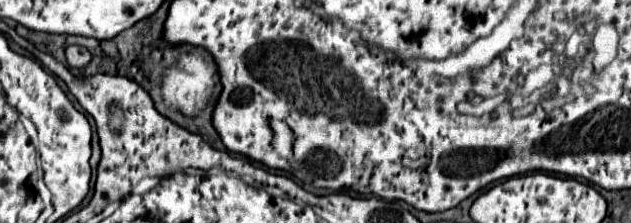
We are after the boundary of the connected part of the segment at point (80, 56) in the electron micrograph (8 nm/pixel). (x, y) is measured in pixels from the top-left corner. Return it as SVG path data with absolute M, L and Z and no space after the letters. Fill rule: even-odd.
M69 46L65 50L65 54L67 54L69 66L73 66L73 68L85 68L91 62L91 52L83 46Z

